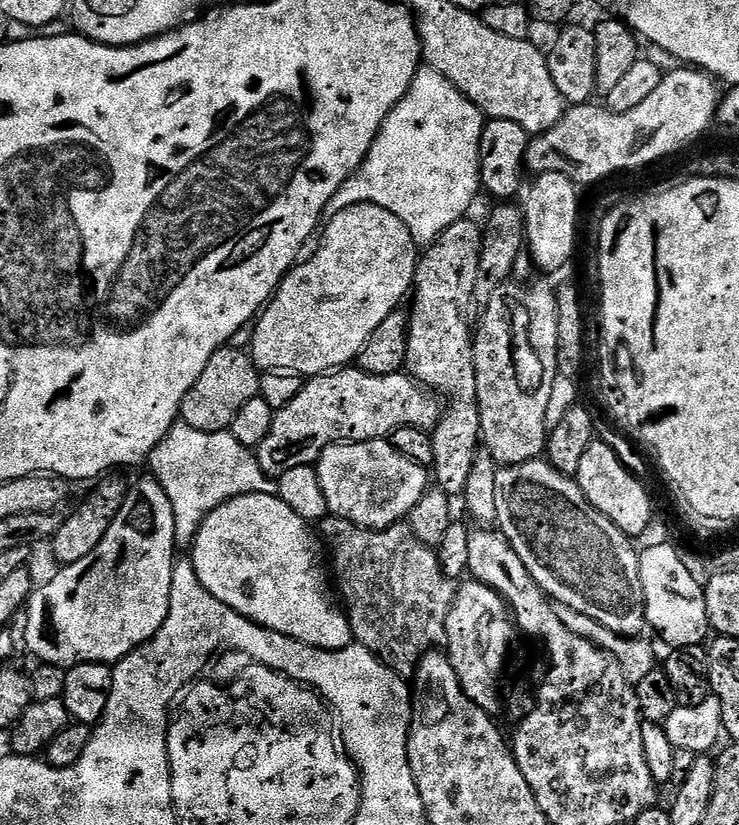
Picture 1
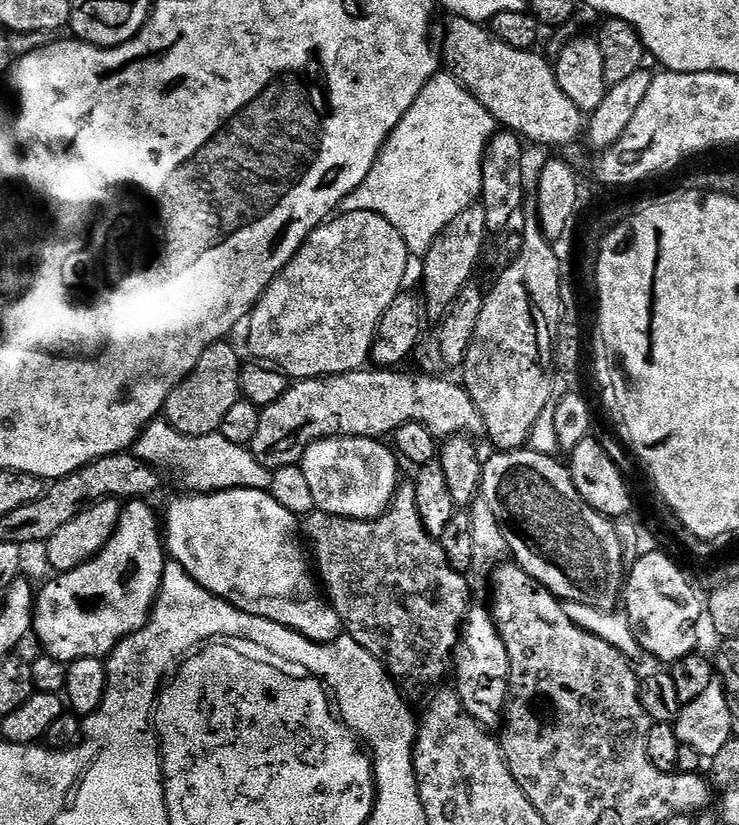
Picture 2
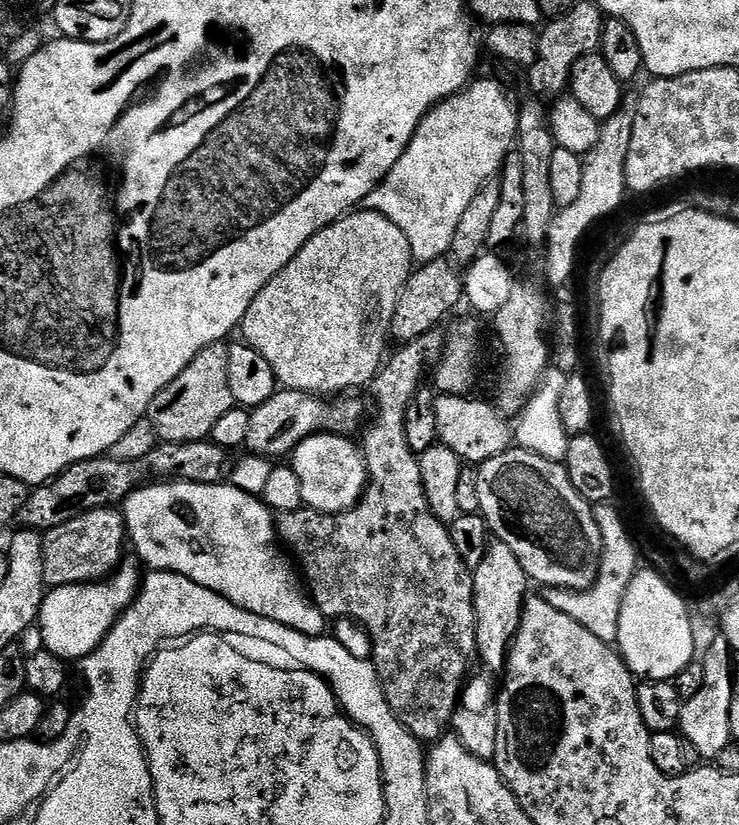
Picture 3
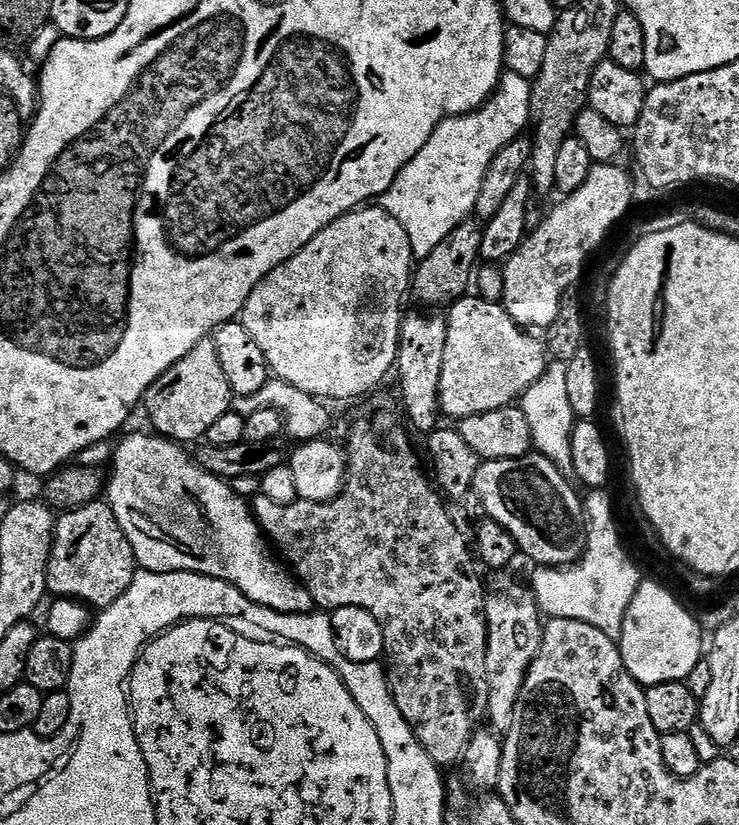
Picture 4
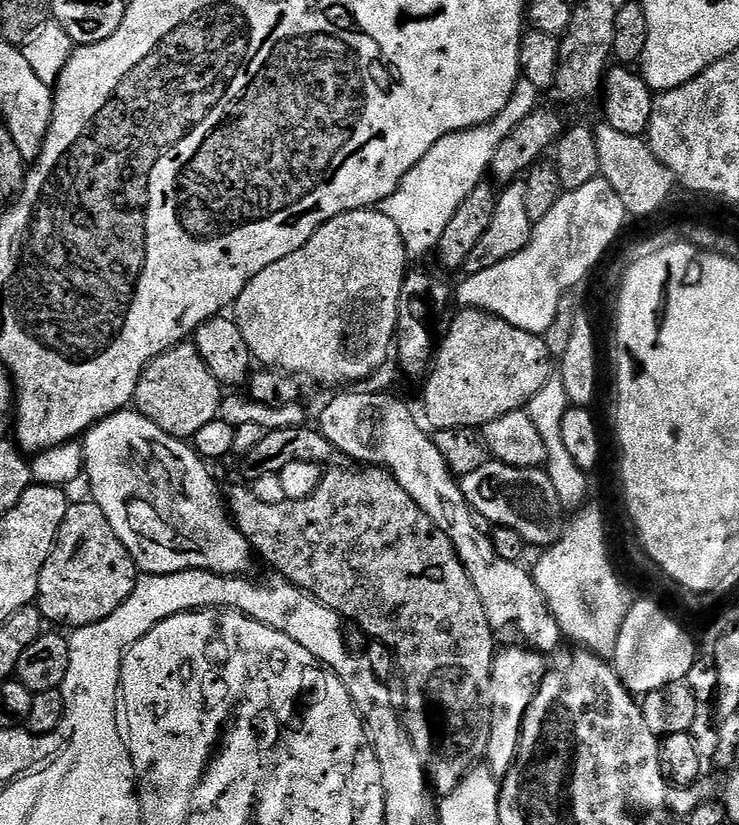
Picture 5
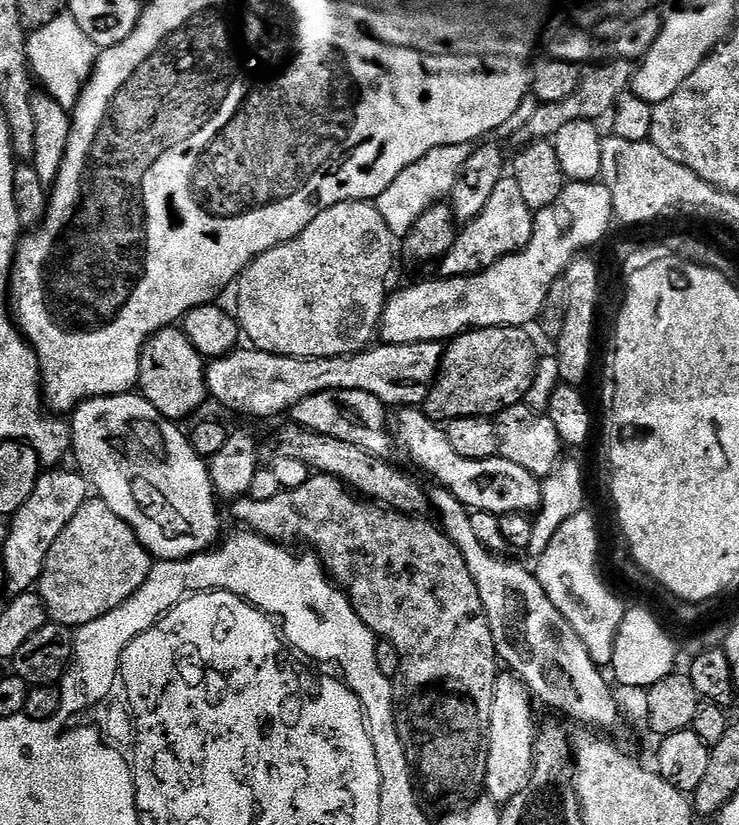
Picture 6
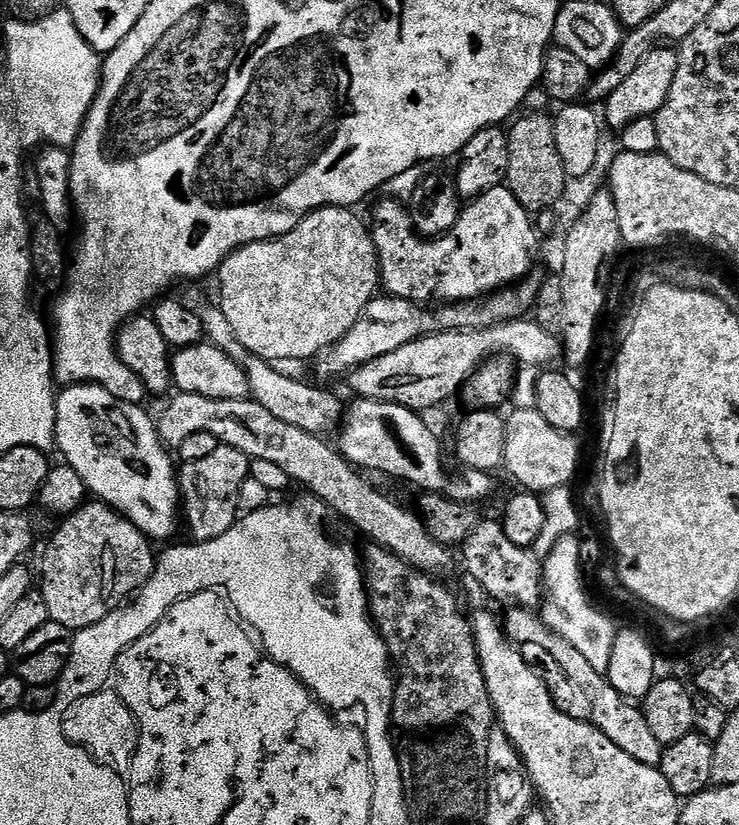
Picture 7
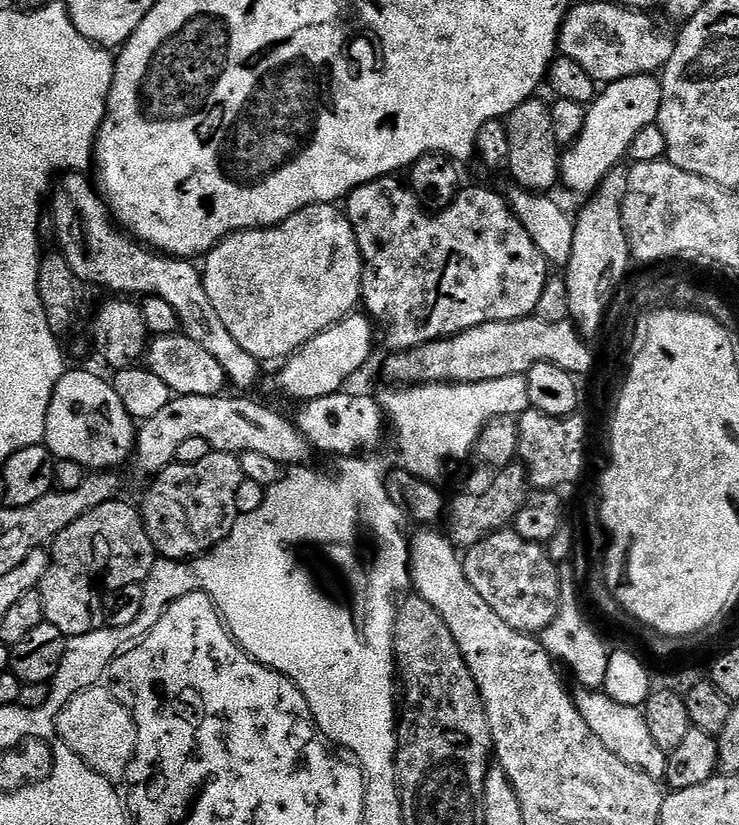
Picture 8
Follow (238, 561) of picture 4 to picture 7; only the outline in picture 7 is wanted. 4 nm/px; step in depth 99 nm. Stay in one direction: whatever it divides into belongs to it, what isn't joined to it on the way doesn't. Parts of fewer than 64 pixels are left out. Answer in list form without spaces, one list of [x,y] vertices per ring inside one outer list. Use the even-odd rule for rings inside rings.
[[[73,383],[71,386],[65,387],[57,395],[56,398],[56,443],[55,447],[60,448],[63,463],[70,465],[74,470],[78,470],[78,478],[82,478],[82,482],[87,486],[89,493],[99,503],[107,504],[108,507],[113,508],[114,511],[120,512],[127,520],[134,526],[138,526],[138,530],[142,530],[144,535],[153,542],[159,542],[159,540],[171,541],[172,535],[176,532],[176,520],[181,519],[182,516],[182,501],[180,499],[180,482],[178,479],[177,465],[172,465],[173,453],[170,451],[167,444],[160,438],[158,431],[158,424],[155,419],[152,420],[143,411],[145,410],[139,404],[131,404],[125,400],[118,399],[114,394],[110,394],[110,390],[106,390],[100,384],[78,384]]]

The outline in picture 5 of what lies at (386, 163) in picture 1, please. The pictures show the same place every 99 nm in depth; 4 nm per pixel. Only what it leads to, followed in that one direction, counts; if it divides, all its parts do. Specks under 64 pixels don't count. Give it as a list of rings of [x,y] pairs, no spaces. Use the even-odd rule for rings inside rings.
[[[524,79],[516,81],[514,94],[510,102],[490,122],[478,125],[477,128],[467,128],[461,132],[446,134],[446,138],[438,138],[430,150],[426,150],[426,158],[418,162],[400,180],[400,185],[384,200],[381,200],[378,208],[398,226],[398,234],[402,234],[404,249],[409,257],[424,256],[435,253],[442,233],[446,231],[446,225],[458,206],[466,200],[466,194],[474,190],[474,186],[480,184],[489,175],[494,158],[494,150],[498,150],[502,138],[526,118],[538,107],[541,92]]]

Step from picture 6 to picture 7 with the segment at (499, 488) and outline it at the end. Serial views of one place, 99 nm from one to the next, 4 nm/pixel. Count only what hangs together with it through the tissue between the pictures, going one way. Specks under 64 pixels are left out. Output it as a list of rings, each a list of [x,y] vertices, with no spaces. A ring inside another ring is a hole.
[[[363,398],[353,399],[353,404],[350,403],[346,408],[346,419],[343,421],[342,427],[339,429],[338,437],[340,436],[340,444],[338,443],[338,450],[341,454],[344,455],[348,459],[349,464],[355,466],[360,470],[367,470],[369,473],[372,472],[385,472],[388,476],[393,476],[396,480],[405,480],[408,484],[413,484],[416,488],[424,488],[425,493],[429,492],[438,492],[442,496],[448,496],[451,500],[457,500],[458,502],[462,502],[463,504],[470,504],[473,506],[479,505],[479,500],[484,500],[488,495],[491,494],[492,491],[495,490],[496,484],[494,481],[493,473],[490,472],[479,472],[478,470],[460,470],[460,473],[457,476],[451,476],[448,473],[448,468],[444,465],[444,452],[440,449],[440,440],[435,436],[434,433],[428,429],[428,424],[424,421],[425,417],[421,415],[419,412],[413,412],[412,409],[407,408],[406,406],[398,406],[397,404],[391,404],[390,402],[382,402],[381,400],[366,400]]]

